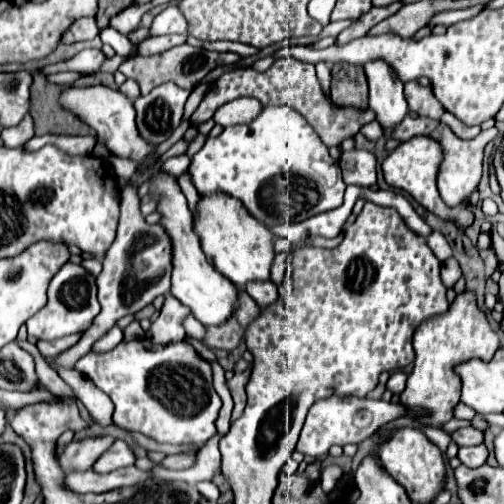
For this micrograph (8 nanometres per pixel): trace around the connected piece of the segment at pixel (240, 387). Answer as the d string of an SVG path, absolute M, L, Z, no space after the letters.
M244 371L244 373L234 373L234 377L228 381L232 399L234 399L232 421L236 421L242 415L244 407L246 407L246 383L248 383L248 377L250 377L250 371Z

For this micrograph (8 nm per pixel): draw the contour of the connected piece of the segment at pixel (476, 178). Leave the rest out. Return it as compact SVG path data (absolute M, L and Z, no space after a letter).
M440 125L432 133L432 137L438 139L442 143L444 151L446 151L446 159L442 161L442 175L438 175L438 191L440 191L444 203L448 207L462 205L478 189L478 183L482 179L482 153L484 153L484 145L490 139L494 139L496 135L498 135L498 129L495 126L492 129L488 129L488 131L482 131L478 137L474 137L470 141L458 139L448 125Z

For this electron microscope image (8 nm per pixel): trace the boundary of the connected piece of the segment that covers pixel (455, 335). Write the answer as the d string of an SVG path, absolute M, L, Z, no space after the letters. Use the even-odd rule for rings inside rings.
M464 291L462 295L456 295L446 315L428 319L414 333L416 361L412 373L408 375L406 389L400 395L400 403L410 411L408 417L424 427L442 429L444 423L454 419L454 407L460 403L462 381L460 375L454 371L456 365L470 359L490 361L498 347L500 337L490 329L484 313L478 309L474 293ZM414 409L422 409L424 413L414 413Z

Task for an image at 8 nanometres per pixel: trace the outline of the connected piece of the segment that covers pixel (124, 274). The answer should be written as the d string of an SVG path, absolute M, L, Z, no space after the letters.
M128 181L122 189L122 207L120 207L120 225L116 233L116 241L110 247L110 253L106 253L104 269L96 277L98 285L98 301L102 305L100 315L94 319L90 329L82 335L80 343L70 347L68 351L60 353L56 357L56 363L62 367L74 367L74 359L78 355L84 355L92 349L92 345L102 339L118 319L130 313L138 313L148 303L152 303L158 295L164 295L170 291L170 275L172 275L172 239L166 233L166 229L160 225L146 223L144 215L140 213L138 197L138 185L134 181Z

